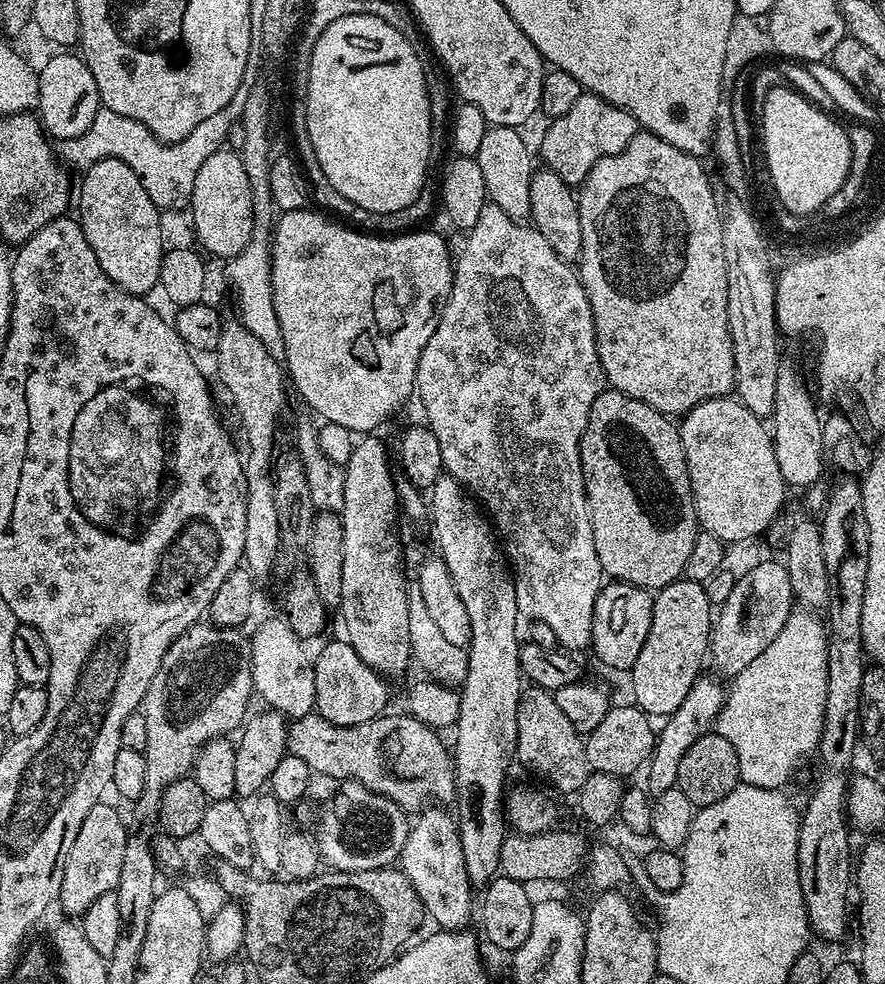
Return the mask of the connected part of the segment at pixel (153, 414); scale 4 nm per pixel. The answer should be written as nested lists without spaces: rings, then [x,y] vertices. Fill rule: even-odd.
[[[120,376],[102,382],[90,396],[78,406],[76,436],[78,456],[66,456],[66,472],[72,472],[72,498],[76,514],[98,534],[118,538],[130,544],[142,542],[164,506],[180,490],[178,474],[178,432],[180,416],[176,408],[176,396],[162,384],[156,384],[144,376]]]

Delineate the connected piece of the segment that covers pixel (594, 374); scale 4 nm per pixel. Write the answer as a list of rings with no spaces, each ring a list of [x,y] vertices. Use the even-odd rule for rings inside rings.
[[[487,203],[478,222],[467,229],[462,251],[455,257],[452,274],[452,289],[446,306],[440,315],[438,326],[422,350],[416,371],[415,395],[420,395],[424,412],[428,415],[426,424],[432,429],[444,459],[443,471],[464,485],[469,493],[482,505],[490,517],[502,547],[510,561],[511,571],[516,581],[516,610],[528,622],[545,624],[554,630],[557,645],[572,654],[580,654],[584,647],[592,644],[592,623],[594,622],[594,602],[602,587],[602,573],[598,562],[598,550],[594,546],[594,530],[590,522],[590,510],[586,498],[586,486],[580,461],[580,439],[588,425],[594,398],[605,391],[606,381],[602,362],[598,356],[598,342],[594,330],[594,314],[586,298],[586,290],[580,281],[580,273],[569,261],[554,254],[554,246],[542,238],[534,226],[510,217],[498,205]]]

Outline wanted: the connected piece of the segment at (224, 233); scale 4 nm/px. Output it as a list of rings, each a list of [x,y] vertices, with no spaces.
[[[228,151],[210,154],[210,158],[202,162],[202,170],[198,170],[198,178],[194,178],[194,190],[190,197],[192,224],[196,227],[197,238],[200,239],[199,247],[209,257],[233,258],[238,255],[249,242],[254,227],[253,203],[245,167],[240,160],[239,151]]]

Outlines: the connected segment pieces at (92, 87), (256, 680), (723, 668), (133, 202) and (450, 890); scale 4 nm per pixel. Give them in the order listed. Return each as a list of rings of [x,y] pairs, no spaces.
[[[68,50],[57,52],[60,53],[50,57],[44,65],[39,65],[38,68],[38,119],[53,141],[77,140],[90,130],[90,126],[96,121],[96,115],[102,106],[98,94],[98,82],[94,82],[94,74],[90,74],[83,55],[71,56],[68,53],[71,51]]]
[[[281,617],[270,618],[251,633],[251,678],[253,691],[268,704],[273,711],[282,713],[287,719],[311,715],[315,709],[316,687],[314,686],[314,670],[310,656],[307,656],[305,645],[299,636],[296,636],[288,622]]]
[[[764,560],[749,572],[741,571],[729,598],[715,613],[710,637],[710,664],[717,668],[715,671],[721,677],[731,678],[746,670],[746,666],[750,666],[750,662],[778,638],[778,630],[786,626],[786,618],[790,618],[794,611],[790,574],[787,567],[776,560]]]
[[[106,158],[94,162],[83,176],[84,181],[81,184],[79,181],[78,184],[78,204],[79,200],[81,204],[78,223],[86,234],[86,242],[90,242],[90,250],[94,250],[94,258],[98,258],[98,266],[102,266],[110,282],[114,282],[132,296],[143,297],[148,294],[144,292],[150,291],[151,288],[155,289],[160,282],[160,271],[166,251],[164,228],[160,225],[161,209],[157,208],[150,194],[146,194],[146,186],[142,186],[138,174],[134,174],[134,170],[130,170],[130,166],[126,166],[126,162],[118,158]]]
[[[428,806],[419,813],[417,820],[411,821],[408,829],[408,837],[406,838],[400,855],[398,857],[398,867],[400,871],[406,874],[406,878],[410,878],[410,882],[414,886],[414,890],[418,894],[418,898],[422,902],[425,913],[444,930],[452,930],[457,926],[464,926],[468,920],[468,907],[472,904],[472,896],[468,893],[470,889],[470,881],[466,874],[466,862],[462,854],[462,838],[460,837],[460,827],[456,824],[455,815],[451,811],[448,812],[444,806]]]

